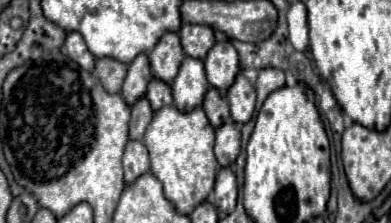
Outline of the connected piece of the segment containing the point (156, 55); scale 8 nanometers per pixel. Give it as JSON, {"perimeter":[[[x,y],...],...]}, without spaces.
{"perimeter":[[[166,32],[160,42],[154,46],[154,50],[148,52],[150,68],[154,72],[154,78],[162,80],[164,84],[172,84],[180,62],[184,60],[184,50],[180,46],[180,36],[176,32]]]}

